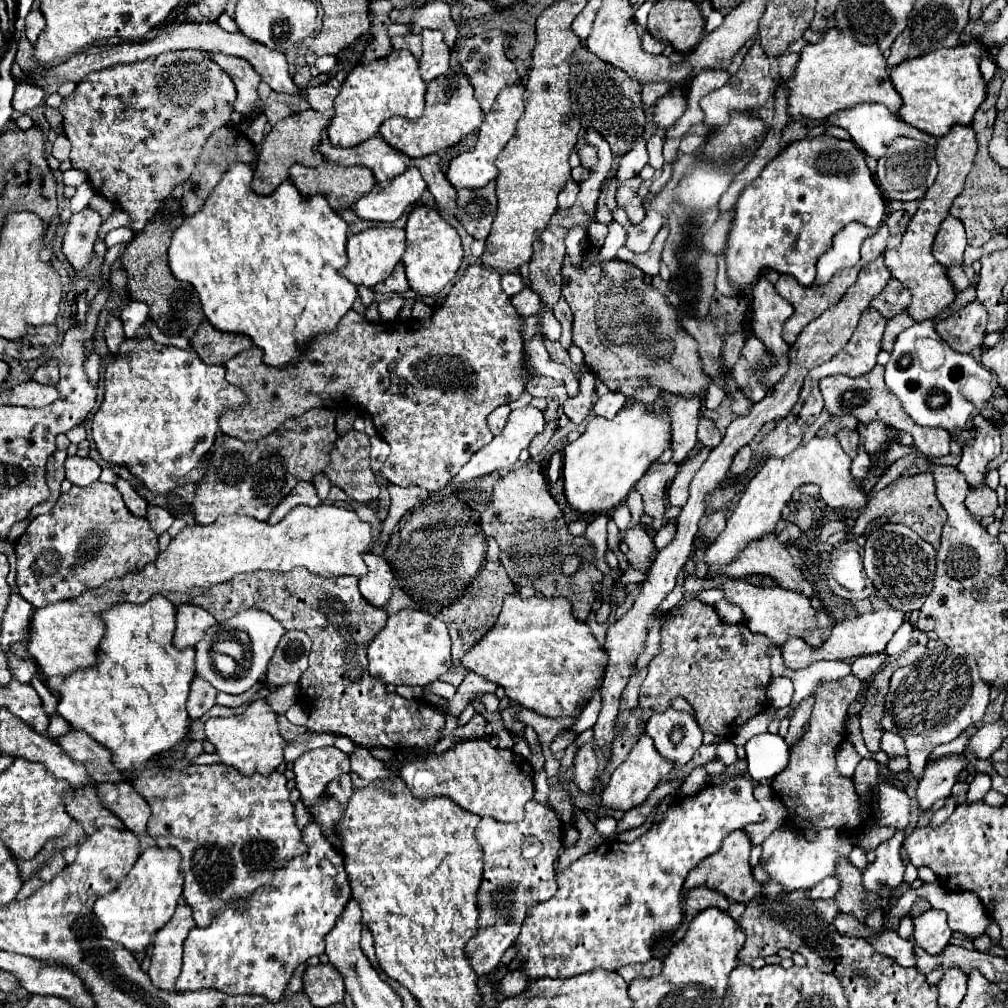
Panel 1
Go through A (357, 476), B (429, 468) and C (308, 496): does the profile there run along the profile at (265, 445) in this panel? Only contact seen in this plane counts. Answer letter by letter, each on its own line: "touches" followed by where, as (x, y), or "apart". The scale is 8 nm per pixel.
A: touches (329, 454)
B: touches (278, 427)
C: touches (287, 495)

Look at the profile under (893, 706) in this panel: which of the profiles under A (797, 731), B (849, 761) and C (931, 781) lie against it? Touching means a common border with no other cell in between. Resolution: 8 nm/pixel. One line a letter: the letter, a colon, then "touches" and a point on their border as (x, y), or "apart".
A: apart
B: apart
C: touches (922, 771)

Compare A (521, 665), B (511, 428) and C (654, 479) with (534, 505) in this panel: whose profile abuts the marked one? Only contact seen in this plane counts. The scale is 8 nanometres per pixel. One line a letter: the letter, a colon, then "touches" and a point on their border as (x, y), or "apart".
A: touches (569, 603)
B: touches (510, 470)
C: apart

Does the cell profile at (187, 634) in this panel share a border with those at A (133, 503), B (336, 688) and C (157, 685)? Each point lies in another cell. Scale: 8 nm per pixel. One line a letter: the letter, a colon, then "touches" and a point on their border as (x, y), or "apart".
A: apart
B: touches (206, 611)
C: touches (173, 636)

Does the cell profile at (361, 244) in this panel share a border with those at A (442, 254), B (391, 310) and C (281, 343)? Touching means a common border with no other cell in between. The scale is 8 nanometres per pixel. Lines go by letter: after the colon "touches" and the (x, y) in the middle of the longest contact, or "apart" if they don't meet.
A: touches (405, 244)
B: apart
C: touches (347, 264)

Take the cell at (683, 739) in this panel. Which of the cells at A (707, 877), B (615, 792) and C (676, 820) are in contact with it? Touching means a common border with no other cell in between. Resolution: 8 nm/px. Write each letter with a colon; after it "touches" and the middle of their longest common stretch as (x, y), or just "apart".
A: apart
B: touches (658, 751)
C: apart

